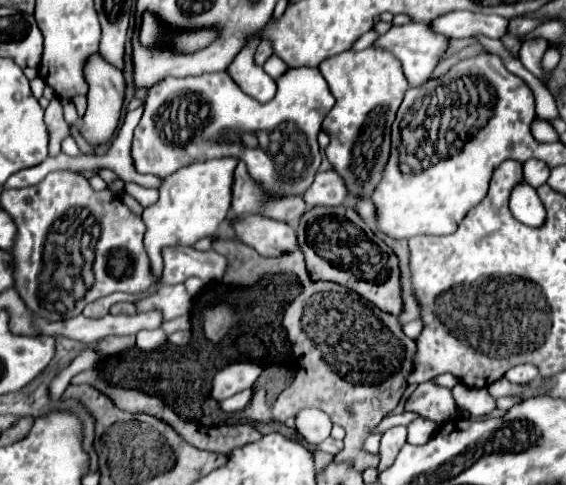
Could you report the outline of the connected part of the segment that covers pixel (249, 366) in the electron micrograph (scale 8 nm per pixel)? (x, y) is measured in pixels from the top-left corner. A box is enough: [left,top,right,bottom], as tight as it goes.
[212,362,262,402]

